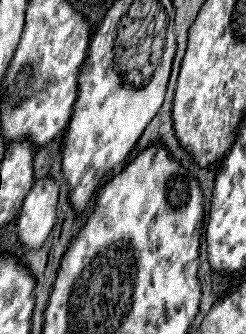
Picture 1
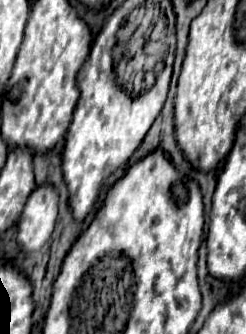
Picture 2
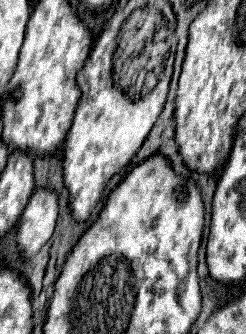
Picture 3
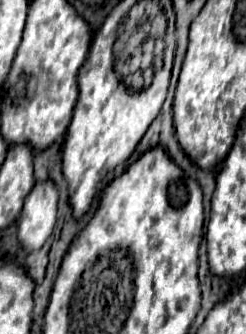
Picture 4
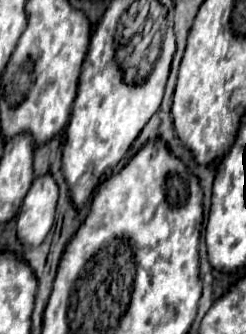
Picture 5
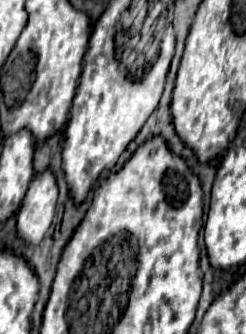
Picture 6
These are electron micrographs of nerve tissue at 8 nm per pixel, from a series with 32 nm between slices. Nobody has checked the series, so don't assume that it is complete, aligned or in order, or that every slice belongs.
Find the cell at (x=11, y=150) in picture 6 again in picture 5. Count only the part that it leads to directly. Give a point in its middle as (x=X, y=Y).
(x=14, y=174)

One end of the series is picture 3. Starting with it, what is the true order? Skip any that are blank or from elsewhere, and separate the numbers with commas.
3, 2, 4, 1, 5, 6

